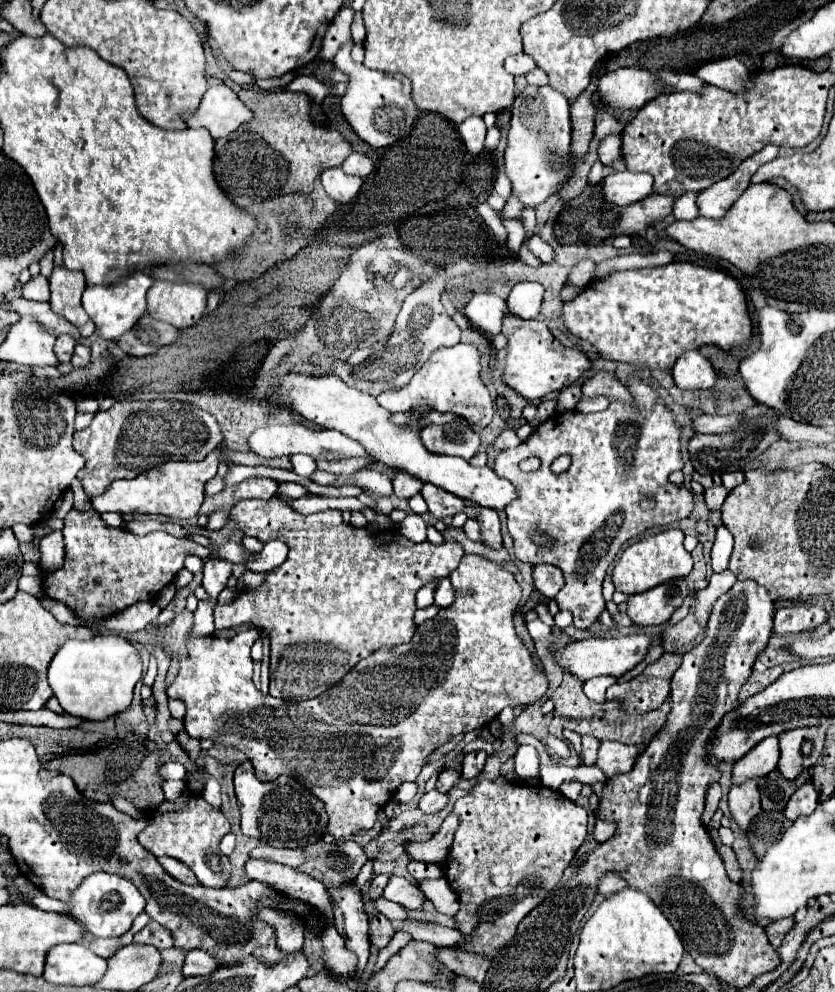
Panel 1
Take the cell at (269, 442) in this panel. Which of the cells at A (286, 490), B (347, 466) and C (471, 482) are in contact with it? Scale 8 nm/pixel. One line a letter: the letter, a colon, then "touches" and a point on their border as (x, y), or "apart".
A: apart
B: touches (342, 458)
C: touches (349, 437)

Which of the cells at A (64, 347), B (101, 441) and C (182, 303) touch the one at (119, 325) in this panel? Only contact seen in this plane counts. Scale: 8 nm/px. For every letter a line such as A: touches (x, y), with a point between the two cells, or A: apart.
A: apart
B: apart
C: touches (146, 294)

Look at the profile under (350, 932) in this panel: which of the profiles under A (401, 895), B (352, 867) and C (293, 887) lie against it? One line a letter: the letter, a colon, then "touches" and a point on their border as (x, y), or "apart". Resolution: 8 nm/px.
A: apart
B: touches (341, 886)
C: touches (331, 905)

